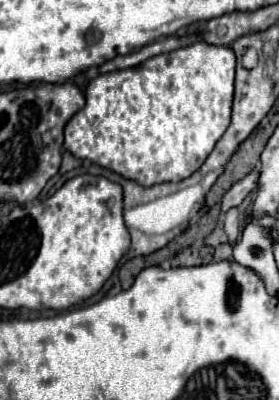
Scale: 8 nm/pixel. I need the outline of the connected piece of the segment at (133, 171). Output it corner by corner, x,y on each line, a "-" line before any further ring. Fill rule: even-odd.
195,41
191,45
155,55
137,67
103,73
89,81
85,107
65,125
63,147
77,159
89,159
141,185
181,181
195,173
231,121
235,83
235,53
229,47

